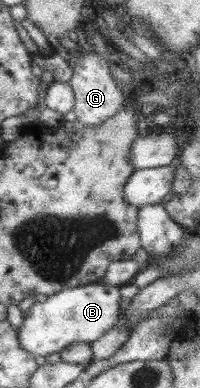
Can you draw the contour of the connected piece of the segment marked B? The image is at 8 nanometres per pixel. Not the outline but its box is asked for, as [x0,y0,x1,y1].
[17,282,121,356]

